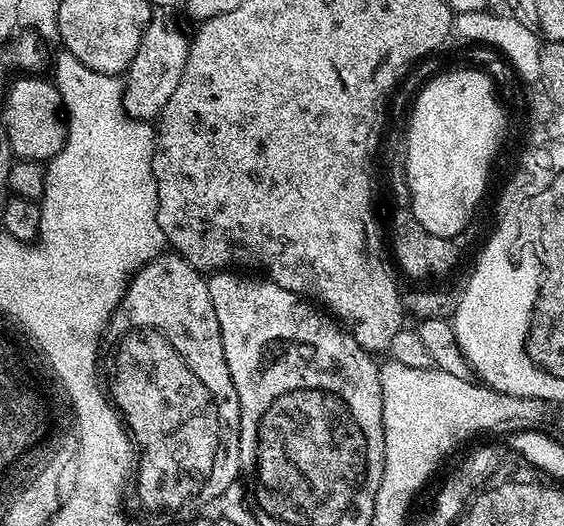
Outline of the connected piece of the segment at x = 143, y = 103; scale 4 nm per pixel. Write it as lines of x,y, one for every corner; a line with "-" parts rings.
151,22
140,38
140,46
124,73
122,90
122,109
131,120
143,122
157,121
168,98
172,98
176,85
180,83
180,74
184,74
186,59
190,53
190,40
174,24

